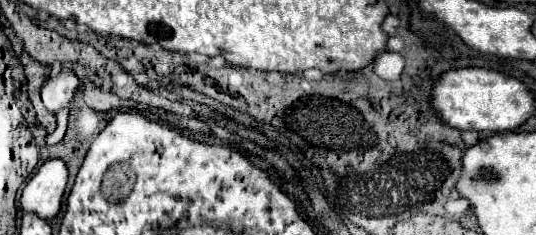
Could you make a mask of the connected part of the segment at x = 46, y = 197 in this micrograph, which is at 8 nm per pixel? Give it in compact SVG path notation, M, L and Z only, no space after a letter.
M61 159L45 161L29 179L21 195L21 209L41 219L53 219L61 209L67 185L67 167Z

